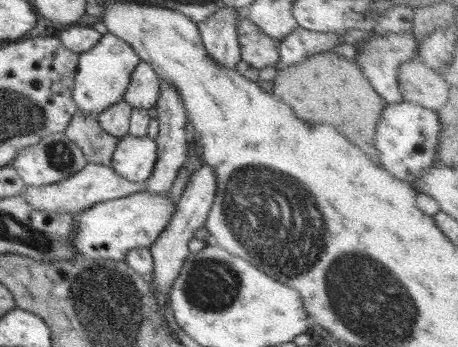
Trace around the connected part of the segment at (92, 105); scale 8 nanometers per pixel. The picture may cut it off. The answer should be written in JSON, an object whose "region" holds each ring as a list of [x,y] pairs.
{"region":[[[109,31],[102,34],[97,44],[79,55],[79,64],[74,78],[73,100],[81,113],[97,116],[124,99],[131,73],[139,63],[137,54],[130,44]]]}

